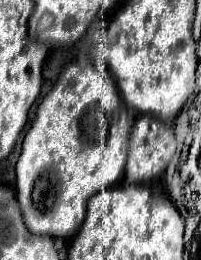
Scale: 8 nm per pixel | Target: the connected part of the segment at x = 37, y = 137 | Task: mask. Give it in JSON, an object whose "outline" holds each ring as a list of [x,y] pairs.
{"outline":[[[71,64],[67,66],[57,84],[53,86],[53,90],[43,98],[43,102],[39,104],[37,108],[37,116],[35,116],[35,122],[31,124],[31,128],[27,130],[25,134],[25,140],[23,140],[23,150],[21,150],[21,156],[17,160],[17,200],[19,200],[19,206],[21,206],[21,212],[23,212],[23,218],[25,218],[25,226],[33,232],[33,234],[49,234],[49,236],[55,236],[55,238],[71,238],[79,232],[81,224],[83,224],[83,218],[87,214],[87,202],[101,190],[113,186],[119,182],[121,174],[123,174],[123,166],[125,166],[125,160],[127,160],[127,142],[129,142],[129,130],[131,130],[131,122],[129,122],[129,114],[123,106],[123,100],[119,98],[119,92],[117,92],[117,86],[113,82],[113,78],[107,74],[107,72],[101,72],[97,70],[93,64]]]}

